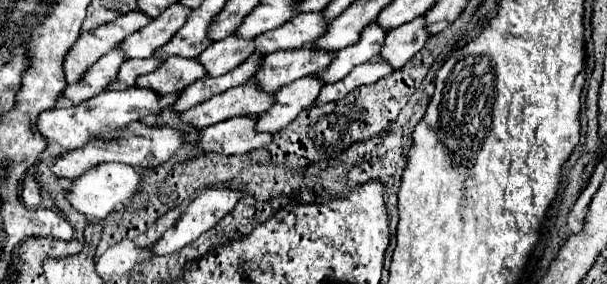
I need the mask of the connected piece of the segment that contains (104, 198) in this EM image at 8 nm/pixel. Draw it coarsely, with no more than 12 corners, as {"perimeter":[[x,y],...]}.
{"perimeter":[[103,163],[75,179],[71,205],[93,221],[131,205],[137,169]]}

